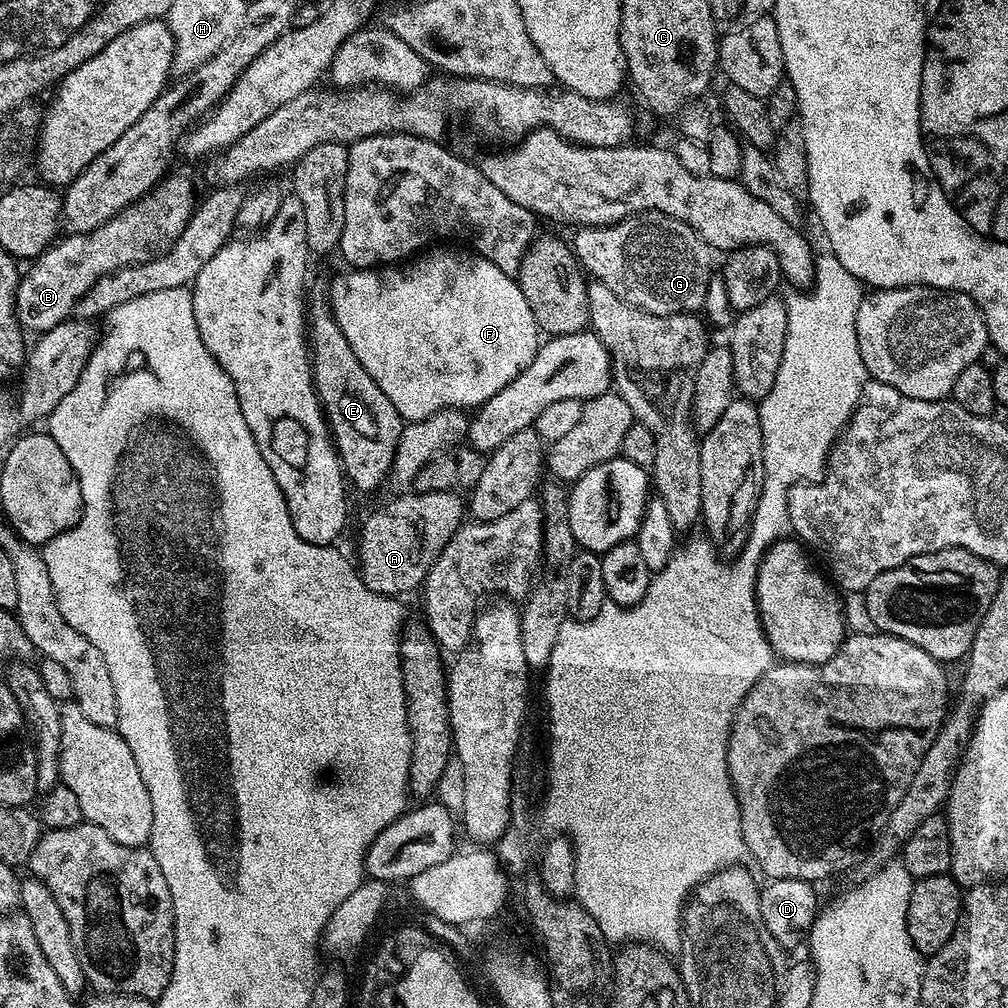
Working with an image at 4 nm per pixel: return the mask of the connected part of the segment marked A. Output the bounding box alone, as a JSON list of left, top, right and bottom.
[358,491,466,598]

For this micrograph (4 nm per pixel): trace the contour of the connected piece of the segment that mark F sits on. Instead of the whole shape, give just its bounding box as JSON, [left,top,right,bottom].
[330,252,542,422]

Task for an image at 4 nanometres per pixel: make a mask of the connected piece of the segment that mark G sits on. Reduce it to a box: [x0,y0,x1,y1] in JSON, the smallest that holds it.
[574,212,713,316]

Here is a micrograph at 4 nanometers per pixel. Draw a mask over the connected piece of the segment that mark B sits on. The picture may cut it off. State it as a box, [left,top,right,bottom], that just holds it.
[16,175,198,333]

